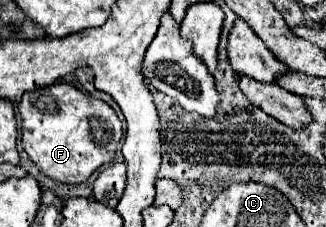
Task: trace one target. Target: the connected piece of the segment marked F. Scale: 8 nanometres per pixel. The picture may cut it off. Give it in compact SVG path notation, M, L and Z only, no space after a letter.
M63 81L23 93L23 97L19 101L19 113L23 119L21 143L23 143L25 153L31 157L31 161L47 177L51 177L59 183L83 183L83 181L87 181L93 171L97 171L99 167L113 161L117 145L121 141L121 135L123 135L121 121L119 121L117 113L107 103L103 103L103 101L83 93L75 85L63 83Z

